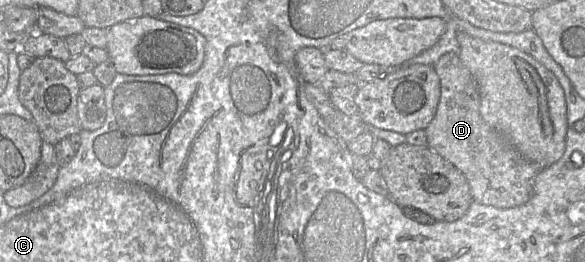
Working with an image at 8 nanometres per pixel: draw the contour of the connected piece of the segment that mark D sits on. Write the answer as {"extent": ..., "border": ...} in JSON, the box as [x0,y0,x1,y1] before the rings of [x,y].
{"extent":[425,52,543,209],"border":[[[449,52],[442,55],[433,67],[440,79],[440,100],[434,118],[425,128],[427,146],[463,173],[469,183],[474,202],[499,209],[525,204],[531,198],[535,178],[543,168],[526,160],[504,135],[483,120],[477,83],[462,64],[458,53]]]}

